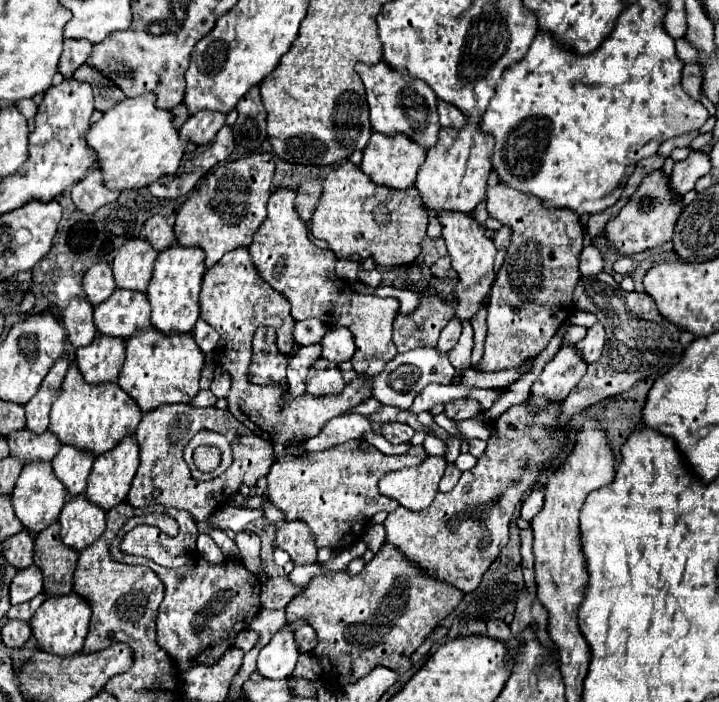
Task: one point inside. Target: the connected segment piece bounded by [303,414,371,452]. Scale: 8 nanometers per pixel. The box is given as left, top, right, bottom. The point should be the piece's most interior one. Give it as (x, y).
(342, 429)

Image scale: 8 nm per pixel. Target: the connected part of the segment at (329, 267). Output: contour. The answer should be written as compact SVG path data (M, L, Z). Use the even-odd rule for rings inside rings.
M279 188L277 192L271 194L269 204L267 204L267 218L261 224L261 228L255 232L253 244L249 246L251 262L255 264L255 270L267 282L271 288L277 288L281 296L291 304L291 316L295 320L307 320L307 318L319 318L323 324L329 326L345 326L353 332L355 346L357 346L357 366L355 372L359 374L377 374L383 370L383 366L397 354L395 344L391 340L391 326L399 310L399 300L397 298L379 298L379 296L363 296L363 294L345 294L345 284L337 278L335 274L335 262L337 258L329 254L327 250L317 248L309 236L305 224L299 220L295 212L295 192L293 190L283 190Z

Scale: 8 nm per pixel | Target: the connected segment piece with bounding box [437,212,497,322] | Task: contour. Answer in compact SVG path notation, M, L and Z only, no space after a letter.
M445 212L437 218L443 224L443 238L447 242L451 266L459 276L459 280L453 288L453 300L459 304L455 308L455 318L465 322L465 320L471 320L477 314L477 310L489 300L489 290L491 290L491 284L495 280L493 258L495 258L497 250L495 250L493 242L485 236L485 228L479 226L469 214Z

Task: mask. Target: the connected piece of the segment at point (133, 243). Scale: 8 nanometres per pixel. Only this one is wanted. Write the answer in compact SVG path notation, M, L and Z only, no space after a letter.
M141 238L127 240L113 260L113 276L117 288L147 292L155 258L157 250L153 250L153 246L147 240Z

